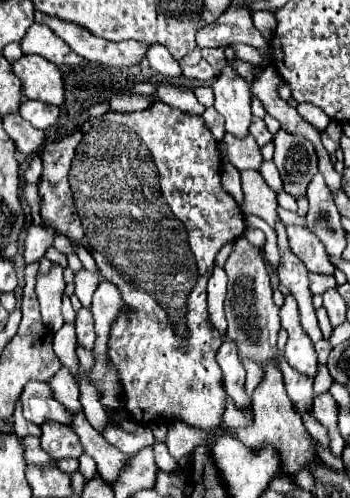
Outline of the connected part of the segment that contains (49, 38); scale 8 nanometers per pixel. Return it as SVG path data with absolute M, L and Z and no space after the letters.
M33 24L29 28L29 32L25 34L25 38L21 40L21 48L25 54L37 54L37 56L45 56L47 60L51 60L53 64L61 66L75 66L81 64L83 58L79 54L75 54L69 44L65 44L51 28L47 28L45 24Z

